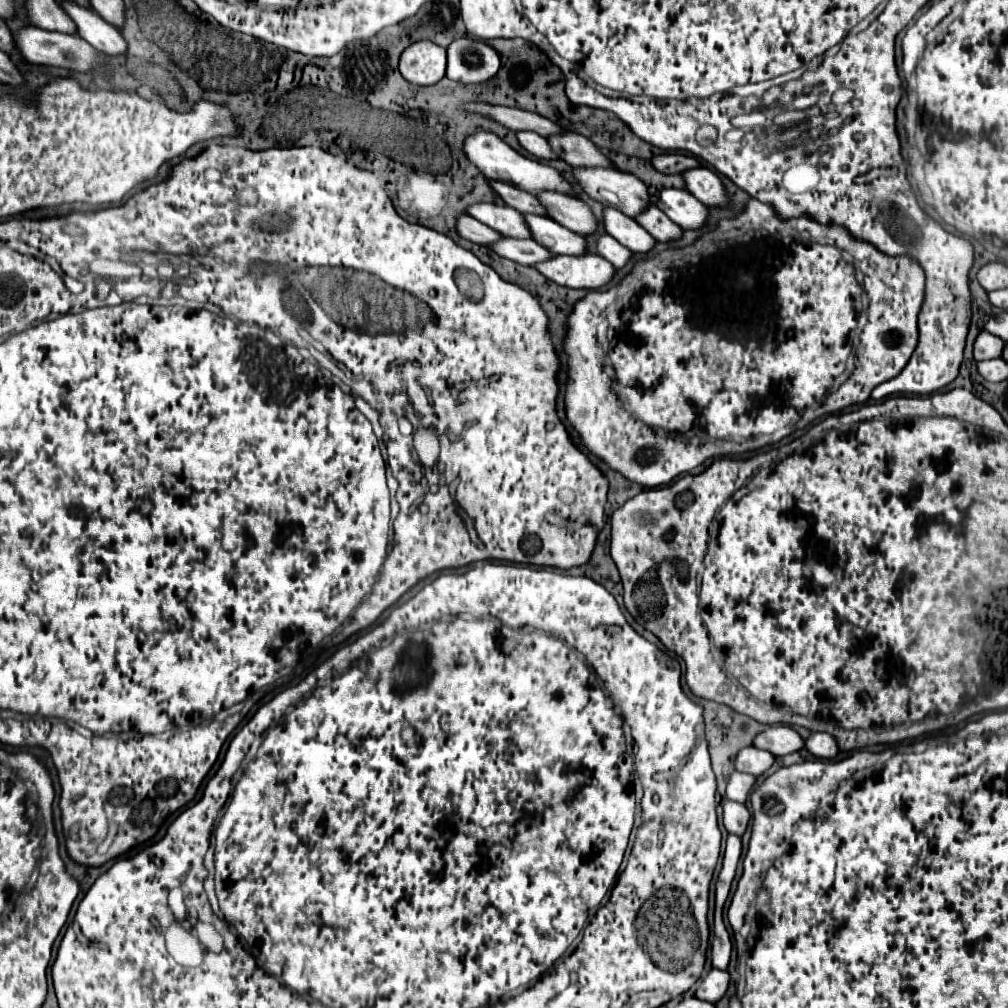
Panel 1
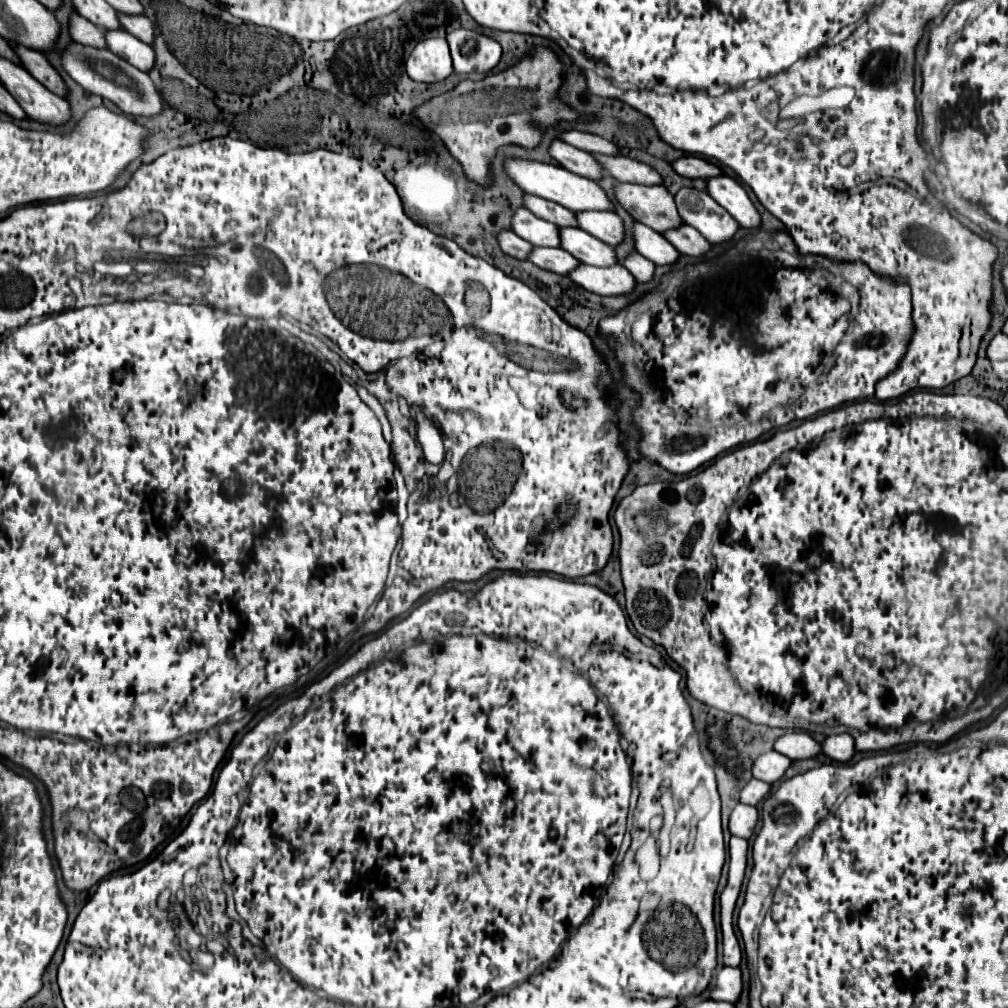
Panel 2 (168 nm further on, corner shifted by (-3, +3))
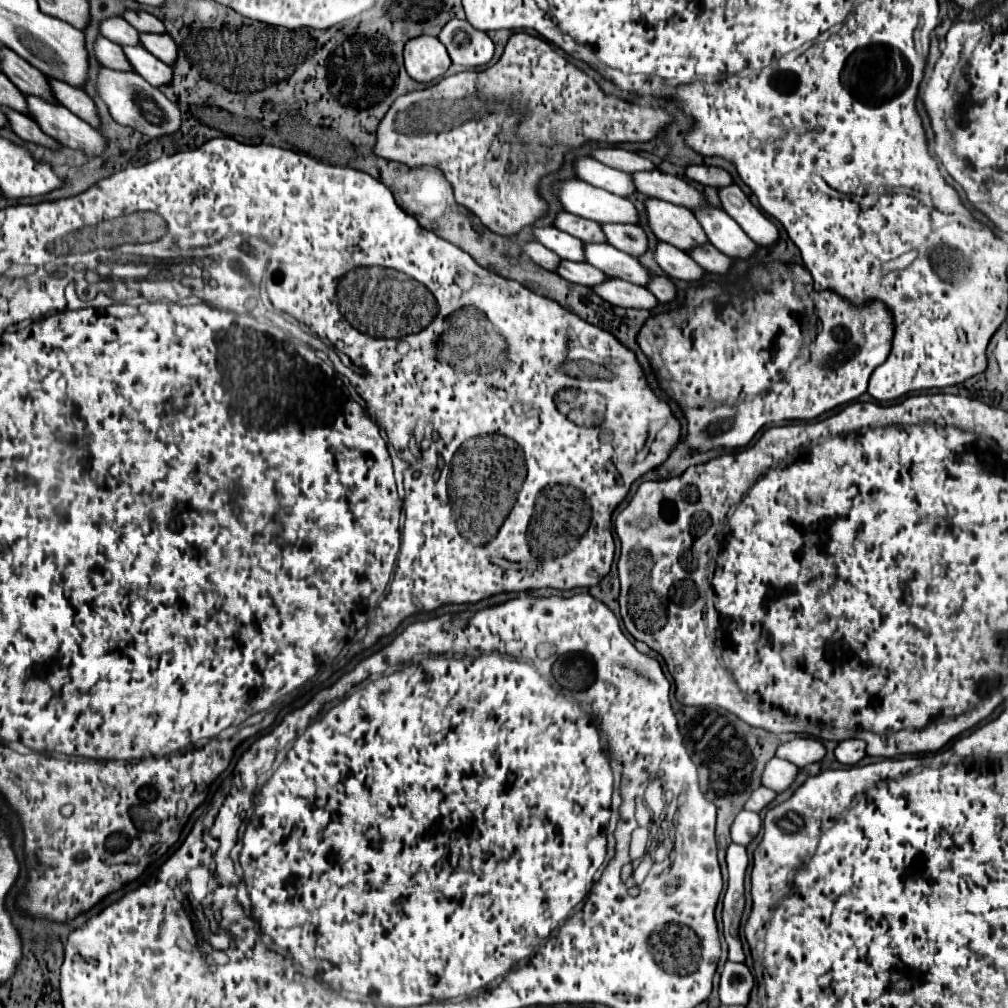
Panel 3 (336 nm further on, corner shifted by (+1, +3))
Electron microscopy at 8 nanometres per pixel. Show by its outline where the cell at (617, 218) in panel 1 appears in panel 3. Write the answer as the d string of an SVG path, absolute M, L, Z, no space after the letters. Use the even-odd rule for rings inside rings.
M658 241L654 249L654 259L662 267L662 271L672 279L696 281L704 275L704 269L700 269L700 265L696 265L684 251L664 241Z

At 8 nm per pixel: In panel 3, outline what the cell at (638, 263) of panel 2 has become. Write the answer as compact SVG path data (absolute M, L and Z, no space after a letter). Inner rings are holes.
M652 275L646 289L650 293L654 293L654 297L658 301L662 301L662 303L668 303L668 301L672 301L676 297L676 287L674 287L672 279L668 279L666 275Z

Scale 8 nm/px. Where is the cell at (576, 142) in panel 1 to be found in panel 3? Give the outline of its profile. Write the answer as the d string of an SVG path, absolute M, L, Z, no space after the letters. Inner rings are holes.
M658 169L632 173L632 181L636 185L636 191L646 197L660 197L668 203L682 205L688 209L696 209L696 205L706 203L702 193L692 185L688 185L684 179L672 177Z

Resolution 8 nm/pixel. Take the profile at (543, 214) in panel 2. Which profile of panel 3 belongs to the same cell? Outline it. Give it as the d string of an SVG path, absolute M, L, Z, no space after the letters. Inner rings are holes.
M560 211L556 215L554 227L578 237L580 241L588 241L588 243L604 243L606 241L606 237L604 237L604 233L600 233L600 225L596 221L576 217L576 215L566 213L566 211Z

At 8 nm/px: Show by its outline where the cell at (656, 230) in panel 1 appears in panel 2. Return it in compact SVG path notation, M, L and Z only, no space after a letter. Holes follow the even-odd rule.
M682 225L678 229L670 229L664 233L664 237L682 253L688 257L702 257L706 255L712 245L690 225Z

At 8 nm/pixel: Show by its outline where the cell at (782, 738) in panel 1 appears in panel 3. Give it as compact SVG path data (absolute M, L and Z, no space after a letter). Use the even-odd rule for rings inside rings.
M796 737L788 743L782 743L776 751L776 757L786 759L790 763L794 763L796 767L806 767L808 763L816 763L824 757L826 749L824 745L814 739L814 737Z

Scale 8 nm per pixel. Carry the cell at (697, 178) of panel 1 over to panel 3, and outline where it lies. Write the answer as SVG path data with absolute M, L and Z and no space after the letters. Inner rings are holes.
M728 185L718 189L718 197L722 203L722 209L744 229L744 233L758 245L772 245L778 239L776 225L762 215L758 207L750 203L750 199L744 195L744 191L738 185Z

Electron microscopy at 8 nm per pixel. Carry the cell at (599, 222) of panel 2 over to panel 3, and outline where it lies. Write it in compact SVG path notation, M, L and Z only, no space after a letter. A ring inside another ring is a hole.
M602 223L602 233L606 235L606 241L632 255L632 257L640 257L646 251L646 235L638 225L626 225L626 223Z

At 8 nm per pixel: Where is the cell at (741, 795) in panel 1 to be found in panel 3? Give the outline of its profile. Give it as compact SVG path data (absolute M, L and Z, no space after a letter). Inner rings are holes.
M758 787L752 795L750 795L750 799L746 801L746 805L744 805L744 809L748 809L748 811L756 811L756 813L760 813L772 799L776 797L776 793L774 791L770 791L770 789L766 789L766 787Z

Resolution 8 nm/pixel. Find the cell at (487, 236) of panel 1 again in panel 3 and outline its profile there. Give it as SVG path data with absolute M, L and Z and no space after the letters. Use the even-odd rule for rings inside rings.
M528 241L522 247L522 253L526 253L534 263L538 263L540 267L548 269L548 271L556 271L556 261L560 261L560 257L556 257L556 253L552 253L550 249L546 249L544 245L536 243L536 241Z

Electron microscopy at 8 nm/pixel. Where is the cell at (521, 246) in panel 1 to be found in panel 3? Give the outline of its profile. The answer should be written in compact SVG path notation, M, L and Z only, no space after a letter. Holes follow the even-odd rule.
M562 259L556 267L556 273L570 283L578 283L578 285L586 285L586 287L592 287L592 285L604 281L604 275L596 267L592 267L584 261L578 263L578 261Z

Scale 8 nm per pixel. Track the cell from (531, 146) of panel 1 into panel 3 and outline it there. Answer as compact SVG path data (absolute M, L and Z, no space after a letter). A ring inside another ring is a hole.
M578 157L574 161L574 173L578 179L582 179L590 185L602 187L602 189L616 193L616 195L626 197L636 191L636 189L632 189L632 181L628 181L628 173L612 169L592 157Z

